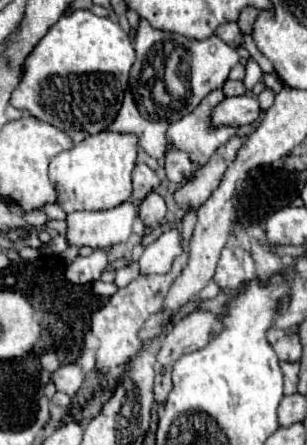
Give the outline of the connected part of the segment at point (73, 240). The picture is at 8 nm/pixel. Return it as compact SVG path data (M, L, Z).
M124 202L116 208L102 212L70 212L66 214L66 242L68 246L110 248L118 242L126 242L132 232L138 206Z

